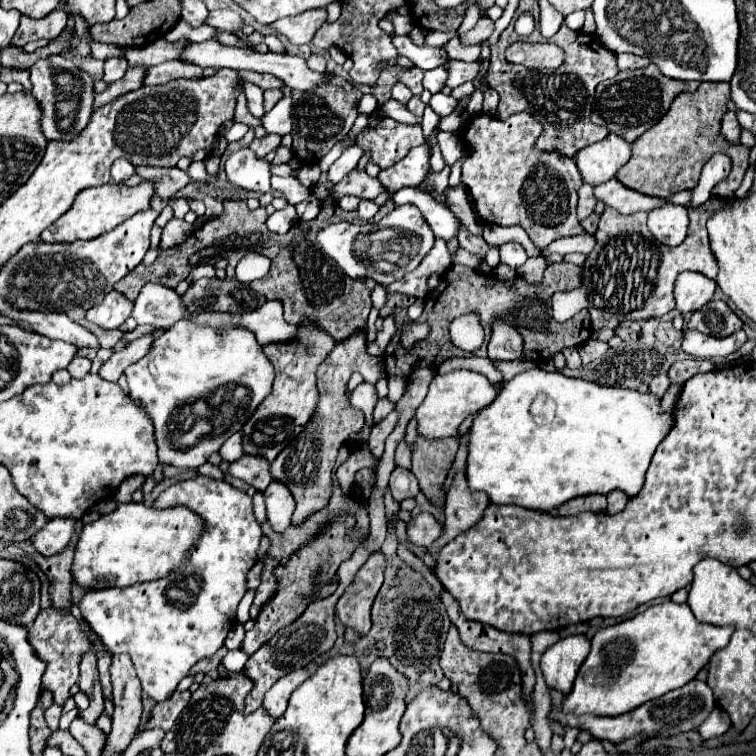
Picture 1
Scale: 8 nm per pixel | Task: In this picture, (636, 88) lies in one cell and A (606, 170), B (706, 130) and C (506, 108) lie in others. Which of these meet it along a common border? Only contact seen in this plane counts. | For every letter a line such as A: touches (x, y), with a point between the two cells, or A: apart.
A: touches (620, 136)
B: touches (665, 112)
C: touches (593, 102)

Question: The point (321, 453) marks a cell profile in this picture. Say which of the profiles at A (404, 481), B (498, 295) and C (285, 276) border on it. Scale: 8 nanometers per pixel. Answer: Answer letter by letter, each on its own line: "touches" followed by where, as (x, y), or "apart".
A: apart
B: touches (384, 367)
C: touches (349, 337)

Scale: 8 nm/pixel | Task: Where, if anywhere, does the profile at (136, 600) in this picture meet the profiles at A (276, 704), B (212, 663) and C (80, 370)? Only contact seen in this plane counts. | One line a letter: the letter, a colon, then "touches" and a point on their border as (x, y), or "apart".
A: apart
B: touches (204, 658)
C: apart

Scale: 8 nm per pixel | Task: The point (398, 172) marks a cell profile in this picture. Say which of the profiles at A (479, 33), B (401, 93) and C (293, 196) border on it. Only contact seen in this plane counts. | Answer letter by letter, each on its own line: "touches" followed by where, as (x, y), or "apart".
A: apart
B: apart
C: apart

